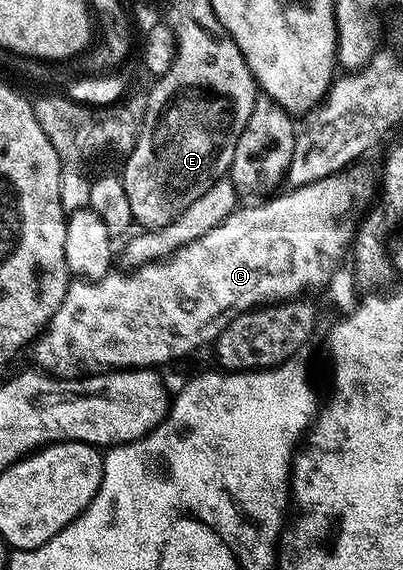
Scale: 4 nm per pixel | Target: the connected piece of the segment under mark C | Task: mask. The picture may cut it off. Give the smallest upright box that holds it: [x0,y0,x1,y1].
[32,175,357,379]

